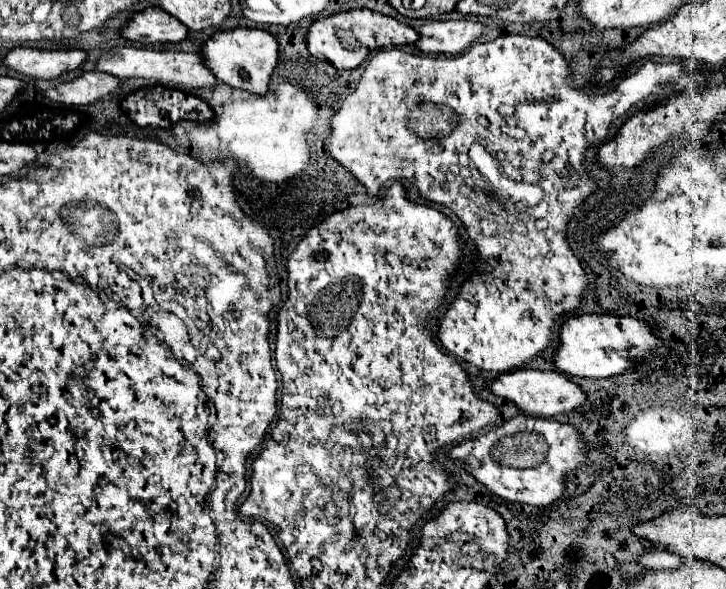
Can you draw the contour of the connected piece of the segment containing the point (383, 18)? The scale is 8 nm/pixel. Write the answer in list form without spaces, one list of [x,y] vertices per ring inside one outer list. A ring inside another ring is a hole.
[[[351,9],[351,11],[335,13],[327,19],[317,19],[309,25],[309,29],[305,33],[305,43],[307,43],[307,49],[311,51],[311,55],[329,61],[335,69],[355,69],[375,49],[411,45],[415,41],[417,41],[415,29],[411,29],[409,25],[405,25],[393,17],[387,17],[387,15],[381,15],[377,11],[369,11],[369,9]],[[335,29],[347,31],[347,35],[351,37],[351,43],[347,43],[347,47],[341,45],[339,37],[335,35]]]

